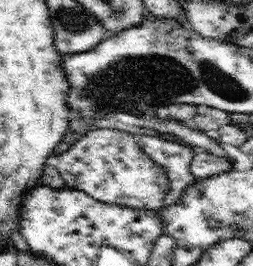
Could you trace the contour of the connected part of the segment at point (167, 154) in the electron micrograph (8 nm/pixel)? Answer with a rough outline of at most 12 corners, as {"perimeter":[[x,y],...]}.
{"perimeter":[[149,135],[138,143],[169,178],[164,206],[195,184],[196,149]]}

